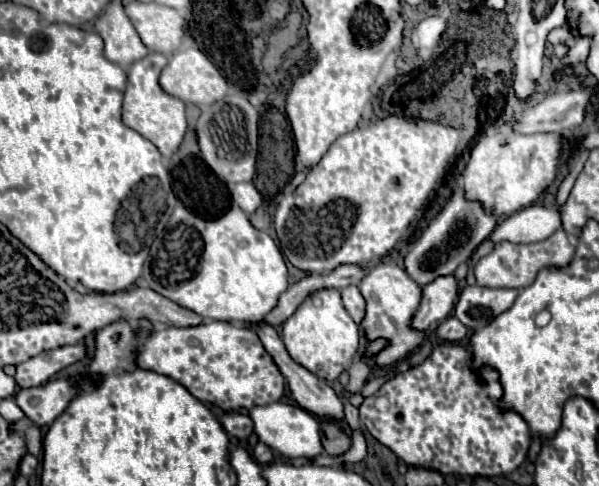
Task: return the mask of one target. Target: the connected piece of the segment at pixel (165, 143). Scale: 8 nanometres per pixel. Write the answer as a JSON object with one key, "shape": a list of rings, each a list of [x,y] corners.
{"shape":[[[151,52],[149,56],[159,56],[159,58],[141,58],[135,64],[131,64],[131,68],[127,70],[129,80],[123,100],[123,124],[127,124],[129,128],[145,136],[149,142],[153,142],[163,158],[171,158],[173,152],[179,148],[187,130],[185,104],[179,98],[165,94],[159,86],[159,74],[167,64],[167,58],[163,58],[163,54],[157,52]]]}

